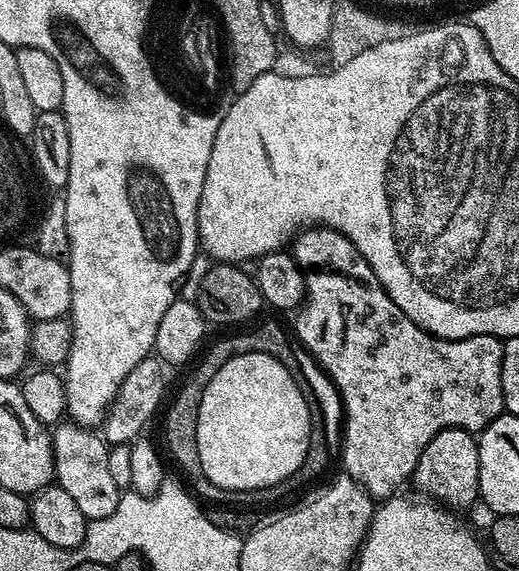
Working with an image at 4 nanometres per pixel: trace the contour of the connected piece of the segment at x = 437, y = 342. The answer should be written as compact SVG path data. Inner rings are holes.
M321 225L311 226L298 232L292 243L292 254L298 263L298 268L306 276L306 298L302 306L297 308L298 320L294 323L294 331L298 339L314 354L314 359L330 374L338 395L342 398L342 407L346 410L346 436L342 439L342 468L350 478L355 479L366 490L370 498L375 501L385 501L401 492L402 487L413 476L416 465L420 461L420 453L424 453L424 445L449 427L459 427L471 433L480 433L491 423L497 415L503 414L502 405L502 344L503 340L494 335L473 335L467 339L441 339L430 335L423 327L416 325L388 297L384 285L376 277L372 265L358 252L356 245L348 241L339 231Z

